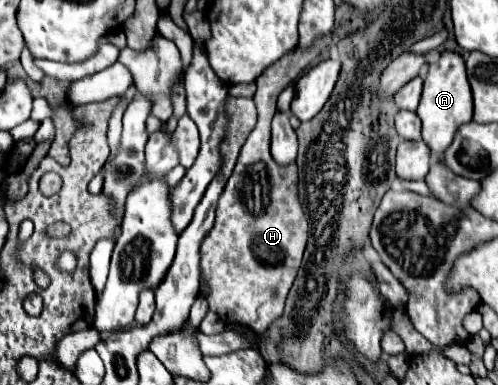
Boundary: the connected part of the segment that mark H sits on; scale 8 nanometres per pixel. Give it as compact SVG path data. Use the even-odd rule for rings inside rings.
M320 39L314 43L312 49L294 49L292 53L284 55L284 59L278 59L278 63L272 63L258 79L256 79L256 95L254 103L258 109L258 123L254 131L248 135L238 163L234 167L232 177L226 181L224 191L218 199L216 207L216 219L214 227L206 233L206 239L202 239L200 247L200 281L206 287L206 301L210 311L214 311L224 323L238 323L244 327L250 327L256 333L264 333L268 325L282 315L286 295L292 287L292 281L296 277L296 271L302 263L302 255L308 241L308 219L298 203L298 173L296 163L290 163L286 167L274 163L274 157L270 155L270 123L276 113L276 99L280 91L296 81L312 61L320 57L320 53L326 51L330 39Z

